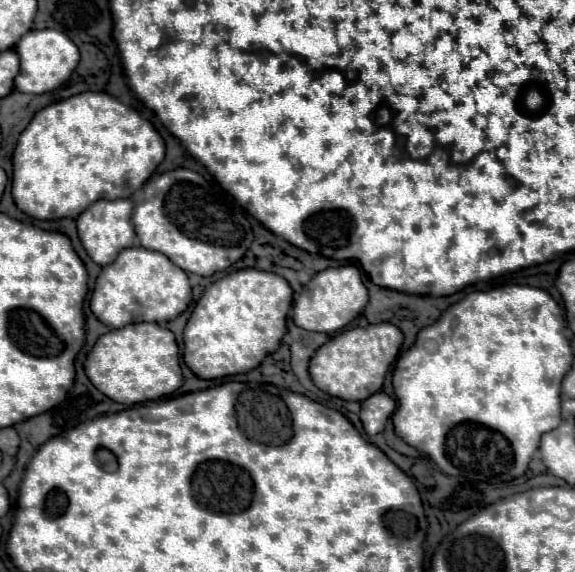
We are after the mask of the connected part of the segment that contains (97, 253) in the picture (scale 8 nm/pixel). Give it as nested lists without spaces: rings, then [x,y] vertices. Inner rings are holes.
[[[123,198],[123,200],[97,200],[93,206],[89,206],[77,218],[79,238],[81,238],[87,254],[91,256],[91,260],[97,262],[99,266],[111,264],[123,248],[133,246],[133,240],[135,240],[135,228],[133,228],[133,222],[131,222],[133,208],[135,206],[129,198]]]

